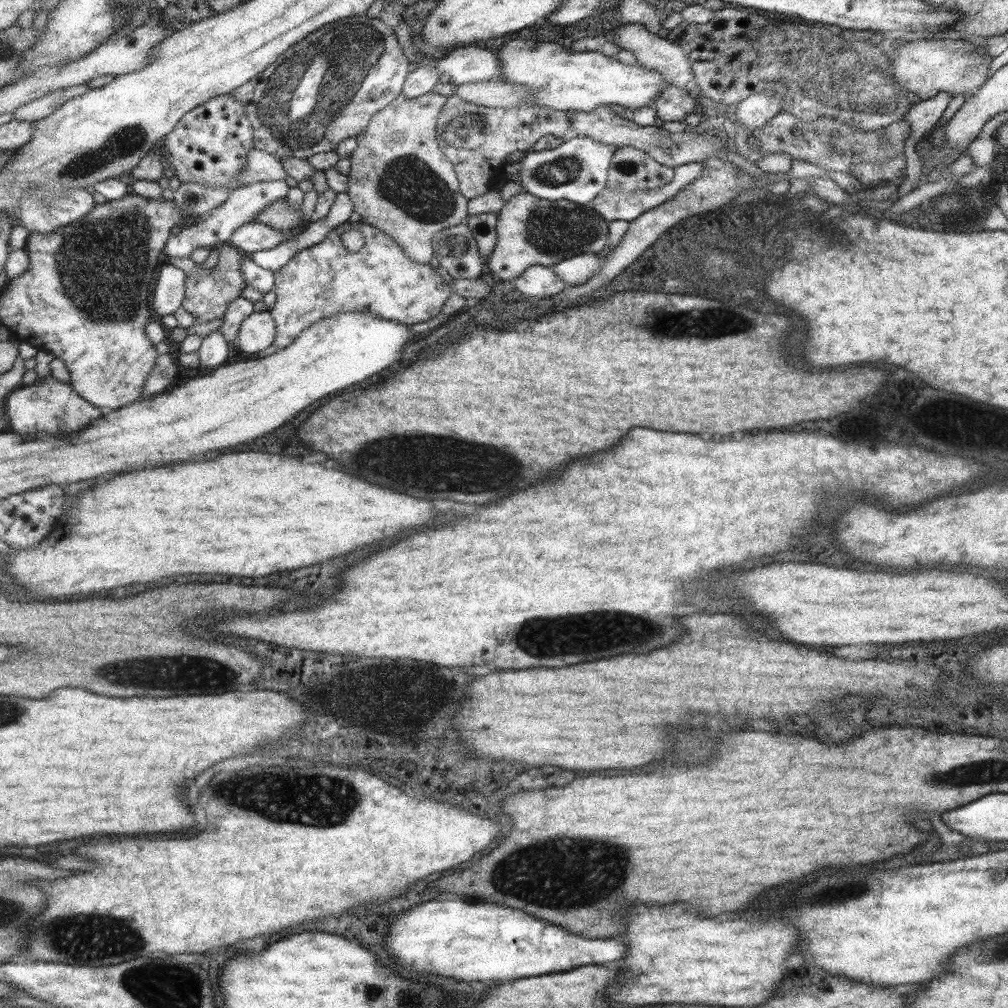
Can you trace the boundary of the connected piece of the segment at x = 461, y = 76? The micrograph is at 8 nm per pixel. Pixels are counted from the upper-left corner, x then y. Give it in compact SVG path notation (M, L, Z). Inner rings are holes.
M475 44L448 49L443 55L443 58L437 58L433 64L435 69L437 69L437 74L447 74L449 76L449 82L454 85L502 80L502 76L500 76L501 63L499 63L497 56L494 55L494 51L481 49Z

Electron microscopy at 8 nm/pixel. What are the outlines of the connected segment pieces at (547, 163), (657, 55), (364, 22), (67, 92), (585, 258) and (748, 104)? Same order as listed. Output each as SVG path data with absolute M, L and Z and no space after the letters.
M568 135L556 148L528 151L521 158L519 173L509 179L522 184L522 191L548 201L567 201L577 205L590 202L607 185L607 172L616 148L613 145L591 140L589 136Z
M639 24L617 26L617 29L613 29L611 33L605 34L604 37L613 41L621 49L632 52L636 58L636 66L659 73L662 81L666 82L667 85L673 85L684 90L687 82L694 80L694 74L691 72L686 52L675 43L651 35Z
M365 15L348 17L339 21L323 26L321 30L317 30L317 34L309 34L309 38L305 38L305 42L297 42L297 46L293 46L293 50L289 50L289 54L285 54L285 58L277 58L277 62L269 65L265 71L257 74L245 85L233 90L232 97L244 106L245 114L248 117L249 124L253 130L253 149L261 150L279 160L280 158L300 158L304 159L312 154L334 151L337 144L346 138L355 138L363 130L378 110L385 108L391 104L396 97L401 96L401 84L405 80L407 74L407 60L403 58L403 52L397 50L397 38L393 34L391 28L387 28L385 24L375 18L366 18Z
M87 85L75 86L58 90L53 94L48 94L43 98L39 98L30 102L29 105L18 108L13 114L15 119L35 123L37 120L43 120L51 116L56 110L59 110L64 104L67 104L76 96L83 96L92 90Z
M578 254L558 262L551 268L567 286L583 284L599 270L599 258L595 254Z
M778 86L771 93L757 92L750 94L743 101L738 102L731 110L732 121L738 126L751 132L761 128L770 118L773 118L779 110L783 96Z

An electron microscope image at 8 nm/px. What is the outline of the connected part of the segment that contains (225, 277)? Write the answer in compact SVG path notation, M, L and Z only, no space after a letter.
M225 243L219 246L219 261L212 274L193 273L188 276L188 294L184 302L184 309L199 318L197 324L207 322L207 320L217 320L217 318L223 319L230 304L239 296L241 288L246 285L243 284L243 278L237 270L239 260L243 259L243 253L245 252L233 248L230 243Z

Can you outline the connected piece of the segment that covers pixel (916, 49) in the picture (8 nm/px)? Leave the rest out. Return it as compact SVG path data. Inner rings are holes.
M894 35L893 50L886 53L890 60L889 72L897 86L918 95L919 100L931 98L939 92L946 92L950 98L961 92L968 98L988 79L987 68L992 59L980 53L976 47L972 43L946 36L907 41Z

